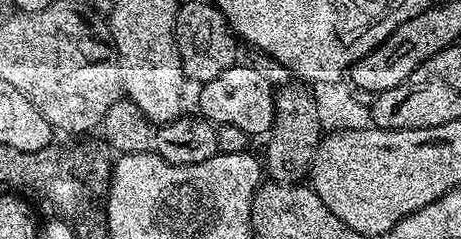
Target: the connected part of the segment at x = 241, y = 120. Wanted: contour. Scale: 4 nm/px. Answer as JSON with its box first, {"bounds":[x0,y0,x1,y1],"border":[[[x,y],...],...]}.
{"bounds":[198,65,275,136],"border":[[[232,65],[220,72],[216,80],[201,83],[199,90],[202,90],[198,94],[198,106],[202,109],[199,110],[201,117],[214,123],[215,127],[235,125],[249,136],[262,136],[273,124],[275,87],[270,86],[268,80],[264,80],[264,76],[260,76],[260,72],[256,72],[252,65]]]}

